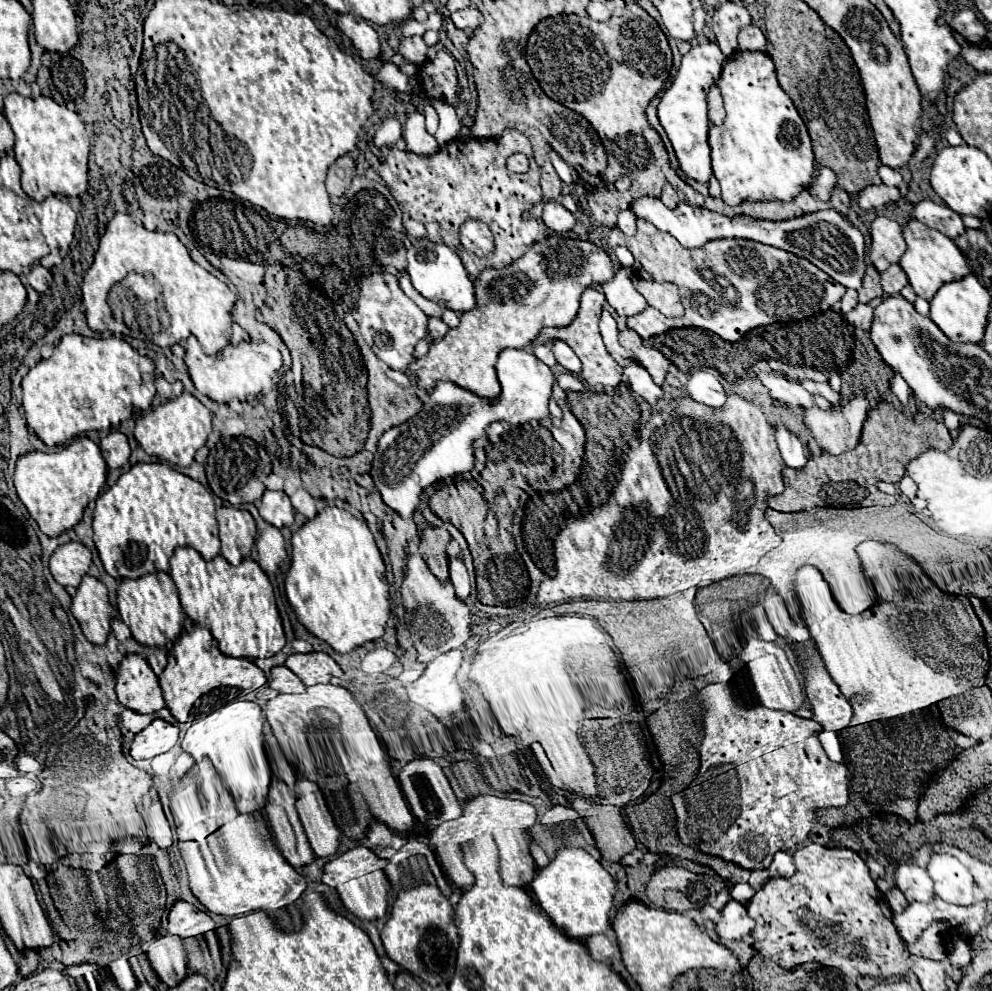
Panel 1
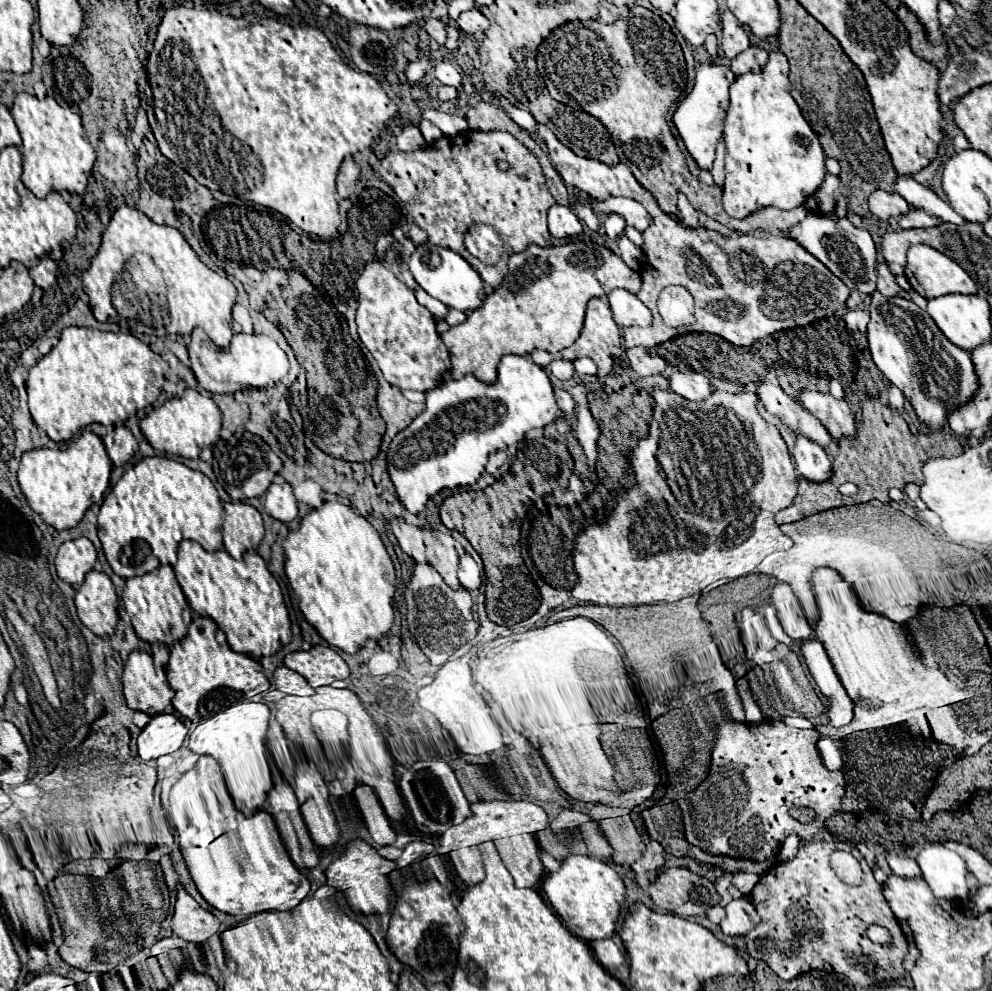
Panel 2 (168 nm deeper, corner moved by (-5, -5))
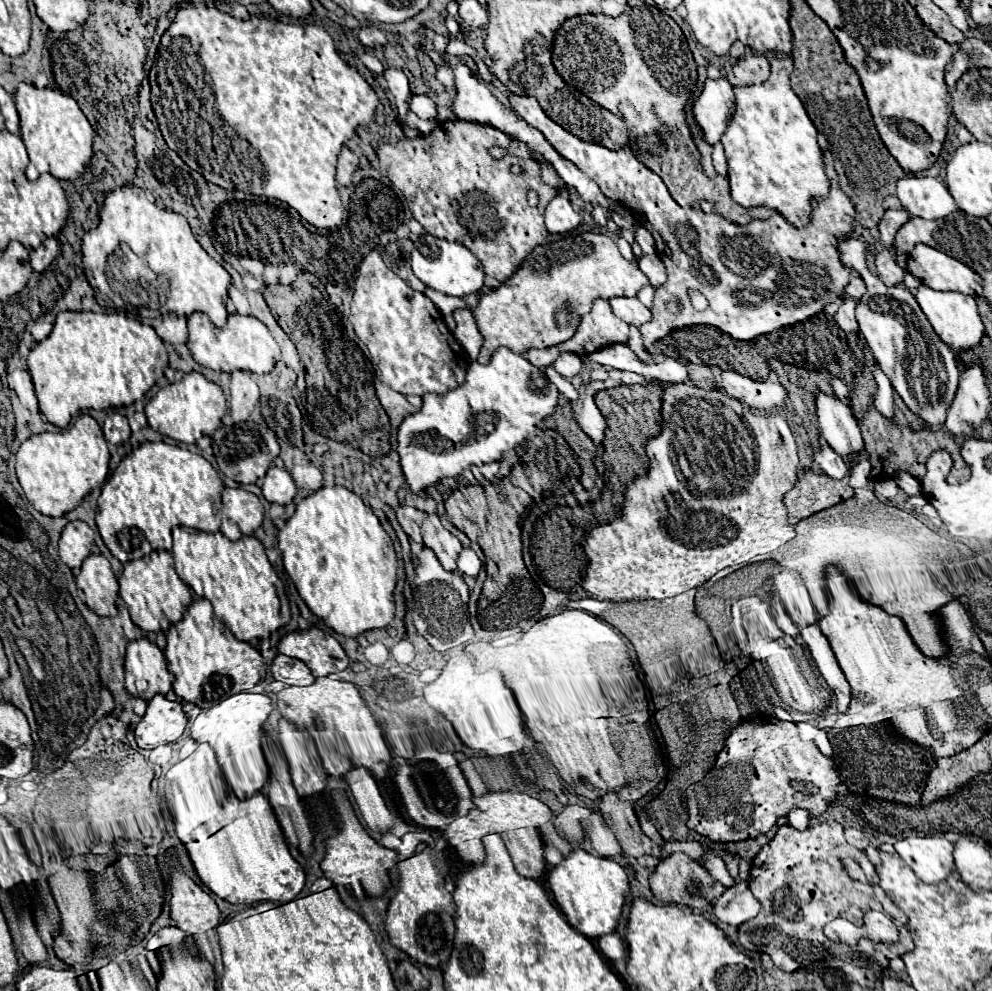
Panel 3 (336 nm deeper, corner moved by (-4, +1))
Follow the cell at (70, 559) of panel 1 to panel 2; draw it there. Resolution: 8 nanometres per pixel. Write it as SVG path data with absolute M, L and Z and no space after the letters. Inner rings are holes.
M75 538L63 542L55 556L57 576L71 586L81 586L85 574L93 570L95 562L97 562L97 552L91 540Z

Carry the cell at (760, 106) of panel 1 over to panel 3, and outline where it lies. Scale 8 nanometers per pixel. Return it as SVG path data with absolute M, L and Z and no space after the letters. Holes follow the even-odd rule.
M770 58L772 74L760 86L736 86L736 112L728 124L722 144L728 158L728 180L732 198L740 206L764 206L776 210L788 224L804 228L812 220L812 202L828 196L830 182L824 174L816 128L802 100L790 88L792 60Z

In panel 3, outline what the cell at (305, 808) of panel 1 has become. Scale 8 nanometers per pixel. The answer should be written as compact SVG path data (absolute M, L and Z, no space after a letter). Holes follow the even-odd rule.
M280 718L278 732L298 796L312 796L316 792L322 792L328 774L322 768L310 732L300 730L296 724L288 722L286 718Z

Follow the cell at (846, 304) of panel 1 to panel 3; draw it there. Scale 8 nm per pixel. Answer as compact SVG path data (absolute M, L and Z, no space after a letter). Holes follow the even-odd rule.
M854 276L848 284L846 284L846 288L844 288L844 292L848 294L848 296L852 296L854 300L860 300L862 298L862 294L866 292L866 286L864 286L864 280L860 278L860 276Z

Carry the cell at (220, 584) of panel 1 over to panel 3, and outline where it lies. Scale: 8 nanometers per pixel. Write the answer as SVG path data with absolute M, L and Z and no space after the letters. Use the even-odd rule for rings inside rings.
M174 526L172 528L172 538L174 538L174 546L172 546L172 558L174 558L174 568L178 572L178 576L202 598L210 600L212 608L214 608L214 616L218 616L218 620L222 620L238 640L250 642L250 644L258 644L260 640L268 638L272 632L276 632L280 626L284 626L290 620L290 610L286 608L286 616L282 614L282 594L284 590L280 588L280 578L276 576L266 550L262 546L262 542L256 536L242 536L240 540L232 542L228 540L222 532L202 532L202 530L194 530L188 526Z

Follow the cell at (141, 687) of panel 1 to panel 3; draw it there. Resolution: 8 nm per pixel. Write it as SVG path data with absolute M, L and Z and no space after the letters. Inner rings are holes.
M148 638L132 640L126 646L126 690L132 696L150 700L154 694L168 694L174 676L168 670L164 652Z

